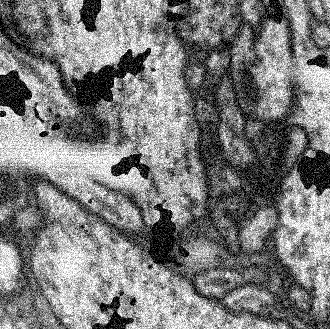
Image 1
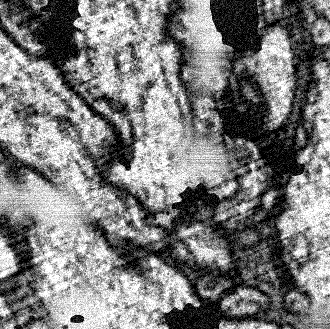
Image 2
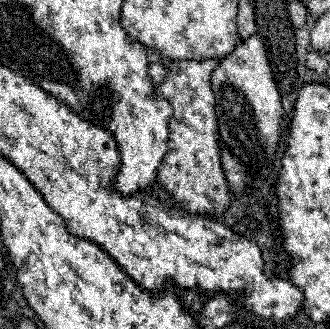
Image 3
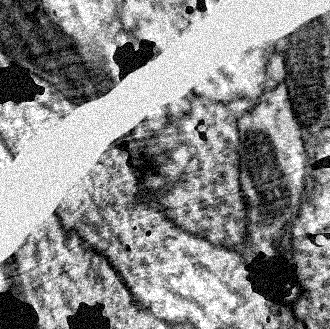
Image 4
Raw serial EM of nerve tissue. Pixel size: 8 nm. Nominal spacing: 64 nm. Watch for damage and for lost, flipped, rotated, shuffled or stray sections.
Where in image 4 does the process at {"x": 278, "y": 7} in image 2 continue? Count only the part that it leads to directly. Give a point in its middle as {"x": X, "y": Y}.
{"x": 276, "y": 73}

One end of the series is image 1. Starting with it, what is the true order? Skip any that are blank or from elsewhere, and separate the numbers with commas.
1, 2, 3, 4

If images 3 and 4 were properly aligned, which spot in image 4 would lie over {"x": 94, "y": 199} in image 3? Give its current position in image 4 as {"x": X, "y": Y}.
{"x": 103, "y": 218}

